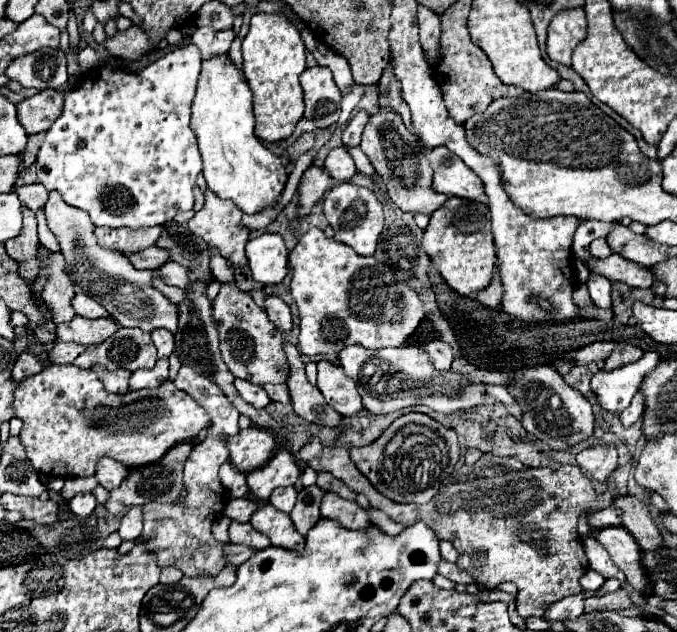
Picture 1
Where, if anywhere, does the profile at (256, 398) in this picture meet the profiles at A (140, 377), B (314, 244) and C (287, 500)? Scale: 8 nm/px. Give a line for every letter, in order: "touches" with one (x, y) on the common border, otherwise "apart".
A: apart
B: apart
C: apart

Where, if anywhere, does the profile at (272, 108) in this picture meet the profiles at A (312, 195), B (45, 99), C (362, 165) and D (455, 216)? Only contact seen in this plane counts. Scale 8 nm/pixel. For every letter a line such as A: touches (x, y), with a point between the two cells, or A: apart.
A: apart
B: apart
C: apart
D: apart

